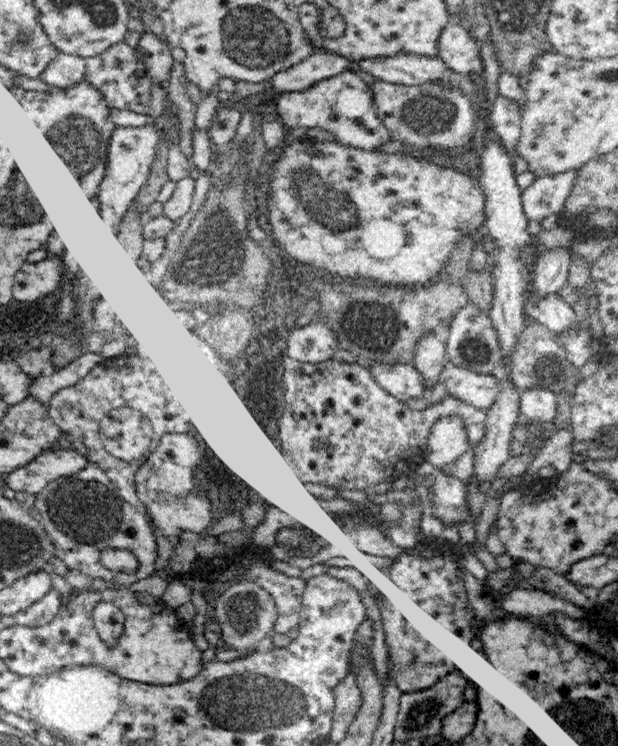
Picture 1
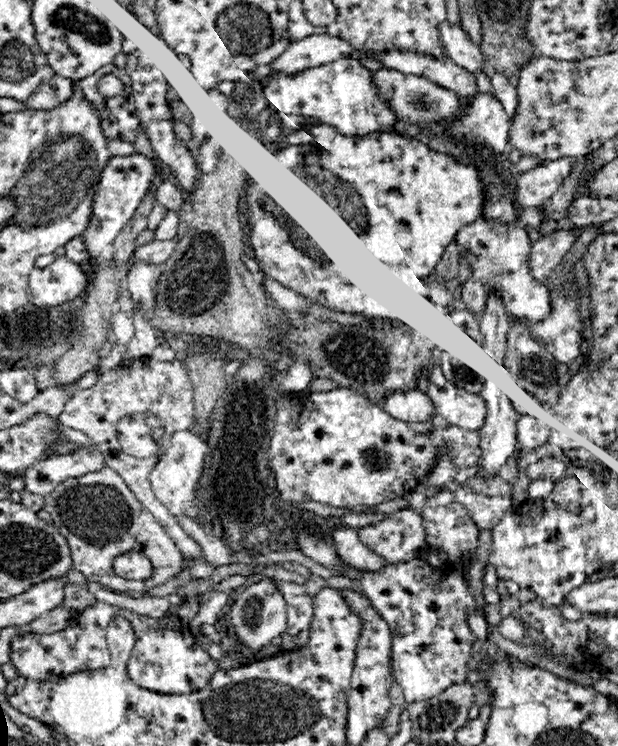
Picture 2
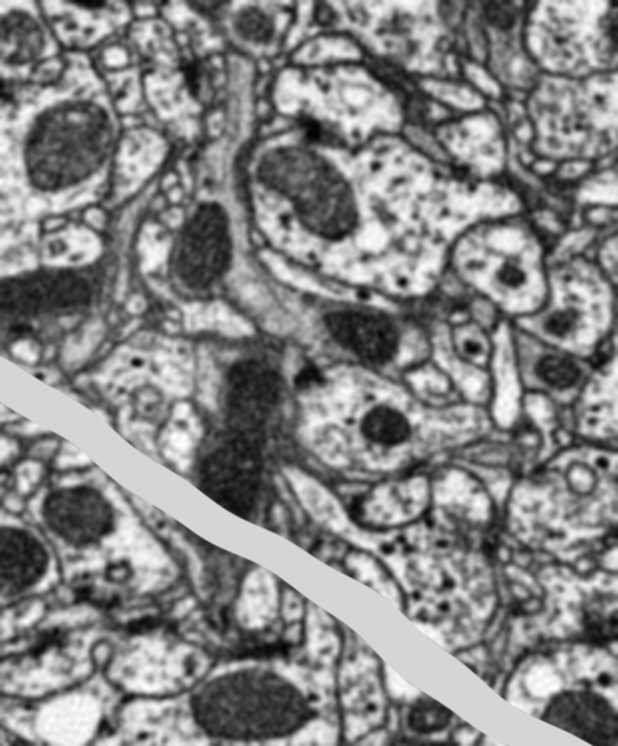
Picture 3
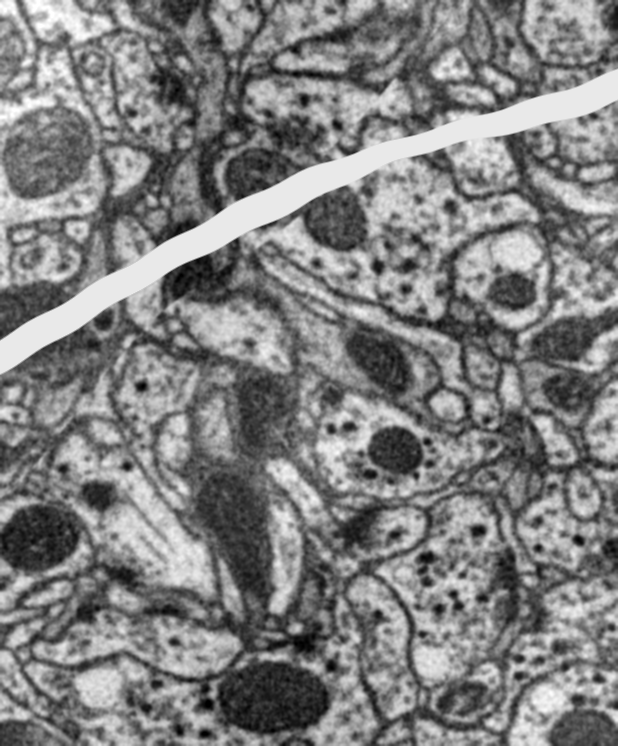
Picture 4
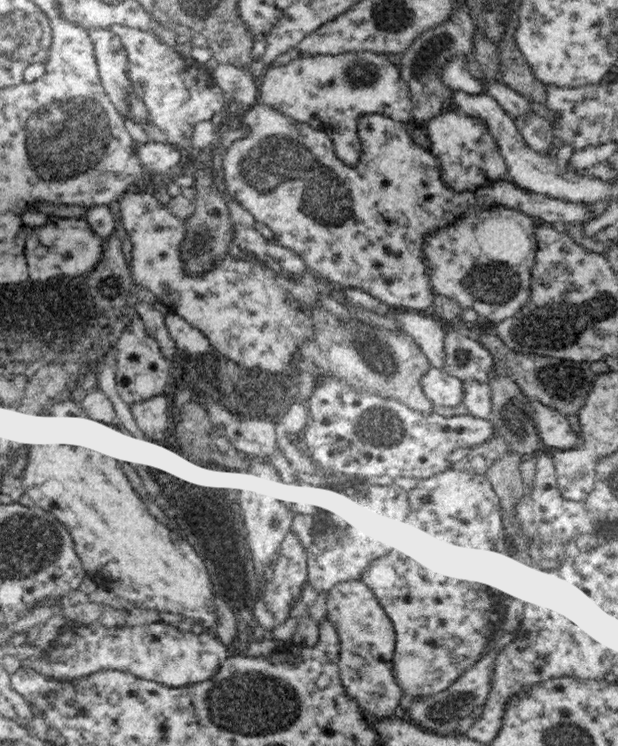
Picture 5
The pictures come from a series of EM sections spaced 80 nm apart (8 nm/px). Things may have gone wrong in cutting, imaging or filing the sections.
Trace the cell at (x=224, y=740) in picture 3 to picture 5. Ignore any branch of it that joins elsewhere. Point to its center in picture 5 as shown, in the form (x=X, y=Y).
(x=296, y=699)

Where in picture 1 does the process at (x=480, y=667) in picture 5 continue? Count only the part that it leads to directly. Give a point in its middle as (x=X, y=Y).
(x=422, y=714)

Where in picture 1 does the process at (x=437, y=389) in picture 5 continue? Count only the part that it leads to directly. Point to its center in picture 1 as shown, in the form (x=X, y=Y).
(x=403, y=381)

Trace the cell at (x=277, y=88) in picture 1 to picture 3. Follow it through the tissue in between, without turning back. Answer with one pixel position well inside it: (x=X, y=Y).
(x=324, y=50)

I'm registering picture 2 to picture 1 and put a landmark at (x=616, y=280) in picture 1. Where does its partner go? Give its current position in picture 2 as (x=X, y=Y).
(x=602, y=276)

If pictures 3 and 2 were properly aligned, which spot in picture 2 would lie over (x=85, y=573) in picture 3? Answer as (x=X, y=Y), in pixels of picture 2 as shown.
(x=101, y=565)

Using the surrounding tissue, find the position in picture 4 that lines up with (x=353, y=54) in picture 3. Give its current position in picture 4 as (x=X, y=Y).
(x=330, y=69)

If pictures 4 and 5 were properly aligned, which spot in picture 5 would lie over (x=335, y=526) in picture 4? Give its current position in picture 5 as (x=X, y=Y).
(x=315, y=524)

